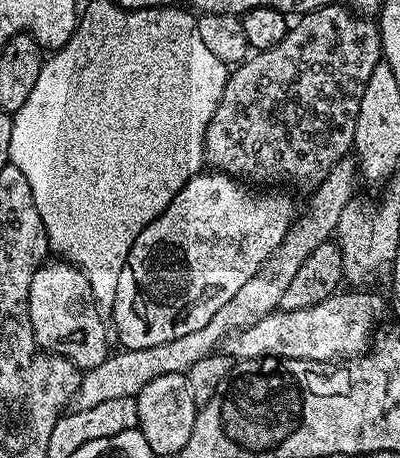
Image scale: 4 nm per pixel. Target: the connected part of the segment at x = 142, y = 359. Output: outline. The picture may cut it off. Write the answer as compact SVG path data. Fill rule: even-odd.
M343 159L335 163L335 167L331 167L323 183L319 183L317 188L308 194L309 206L305 209L305 217L298 216L294 220L287 235L283 237L283 243L271 253L267 263L263 263L263 267L259 267L259 271L251 275L247 283L243 283L240 291L235 291L233 298L223 303L223 307L219 307L215 315L211 315L211 323L199 327L199 331L191 331L191 335L171 339L171 343L163 343L159 347L122 348L121 353L110 352L109 356L103 359L103 363L99 363L99 367L82 372L79 391L71 402L72 408L86 409L110 399L136 397L139 391L143 391L143 387L147 387L147 383L163 375L188 374L189 368L214 352L233 334L240 333L241 330L259 323L259 319L267 319L267 315L278 312L291 278L298 273L299 267L303 267L307 255L311 255L315 247L319 247L336 234L339 215L343 215L343 211L354 200L353 184L356 181L359 181L359 177L352 160Z

